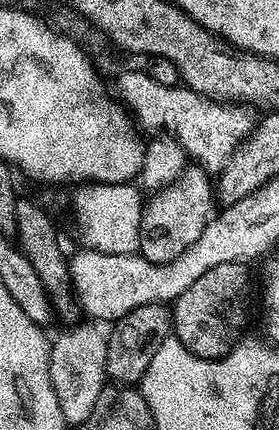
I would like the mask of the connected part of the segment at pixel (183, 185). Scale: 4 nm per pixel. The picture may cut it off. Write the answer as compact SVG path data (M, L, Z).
M185 168L175 184L155 190L149 196L152 198L143 202L140 214L139 256L153 261L155 265L166 265L194 243L194 239L207 227L214 213L214 185L208 180L209 176L199 168Z

